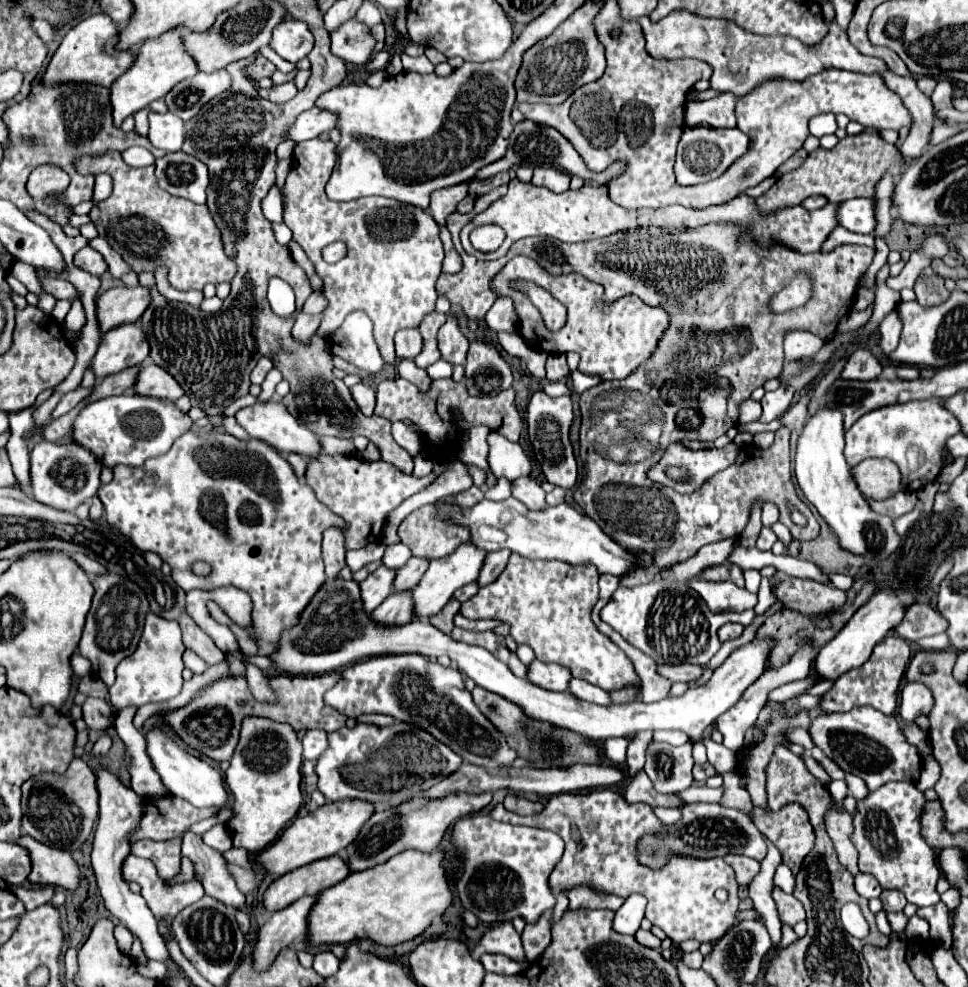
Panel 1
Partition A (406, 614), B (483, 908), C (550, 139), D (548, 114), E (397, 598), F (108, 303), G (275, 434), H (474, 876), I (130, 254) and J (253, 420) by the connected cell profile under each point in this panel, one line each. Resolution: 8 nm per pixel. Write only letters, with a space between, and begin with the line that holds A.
A E
B H
C
D
F
G J
I

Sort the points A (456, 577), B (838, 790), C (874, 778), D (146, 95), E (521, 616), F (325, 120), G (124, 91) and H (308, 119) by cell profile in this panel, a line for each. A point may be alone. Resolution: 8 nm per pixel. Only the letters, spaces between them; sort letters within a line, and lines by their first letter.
A
B
C
D G
E
F H

